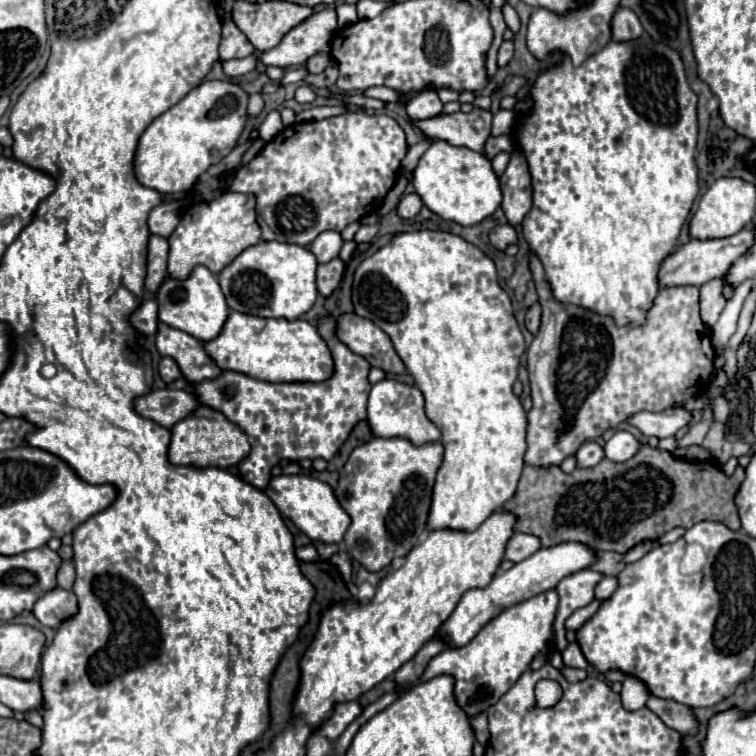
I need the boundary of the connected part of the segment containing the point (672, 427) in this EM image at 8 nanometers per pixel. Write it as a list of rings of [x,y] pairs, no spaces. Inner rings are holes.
[[[669,408],[663,412],[637,412],[627,418],[627,424],[639,428],[643,436],[657,436],[657,438],[667,438],[673,436],[679,428],[689,424],[691,414],[685,408]]]

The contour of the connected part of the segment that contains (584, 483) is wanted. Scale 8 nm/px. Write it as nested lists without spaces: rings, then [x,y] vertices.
[[[641,444],[641,450],[623,464],[603,458],[597,466],[575,468],[571,474],[565,474],[559,466],[547,466],[547,468],[525,466],[517,492],[513,500],[505,504],[503,510],[509,510],[519,518],[515,532],[535,534],[541,538],[543,546],[557,546],[561,542],[575,540],[575,542],[585,542],[595,550],[631,550],[635,544],[643,540],[661,538],[675,526],[691,528],[701,520],[717,520],[729,526],[731,530],[739,530],[741,522],[735,504],[735,494],[739,492],[743,478],[745,470],[741,466],[733,476],[727,476],[711,462],[679,460],[667,450]]]

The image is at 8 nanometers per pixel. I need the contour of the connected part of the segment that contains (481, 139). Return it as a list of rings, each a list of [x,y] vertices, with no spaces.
[[[473,108],[473,112],[435,116],[425,122],[415,122],[425,136],[447,140],[453,146],[465,146],[475,152],[483,152],[487,138],[491,136],[491,112]]]

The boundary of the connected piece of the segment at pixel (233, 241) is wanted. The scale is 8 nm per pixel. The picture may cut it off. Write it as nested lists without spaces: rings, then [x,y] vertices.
[[[223,190],[219,198],[209,202],[193,202],[181,210],[179,226],[167,238],[169,242],[169,274],[187,278],[193,266],[205,264],[213,274],[227,266],[241,250],[261,242],[261,228],[255,216],[255,196]]]

